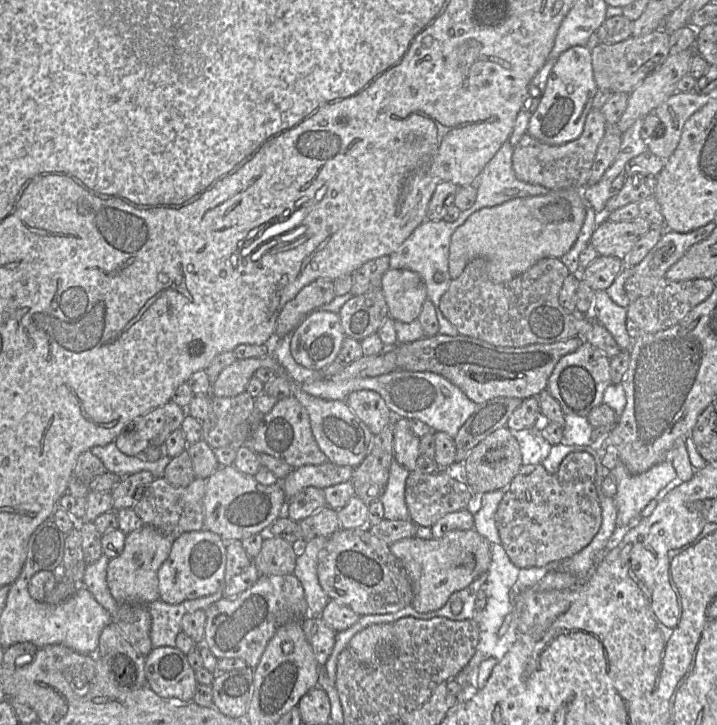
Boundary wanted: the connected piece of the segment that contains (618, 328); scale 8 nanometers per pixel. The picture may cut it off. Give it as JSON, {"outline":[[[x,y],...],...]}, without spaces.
{"outline":[[[605,290],[595,291],[590,316],[611,333],[622,350],[631,349],[634,339],[626,328],[627,309],[613,302]]]}

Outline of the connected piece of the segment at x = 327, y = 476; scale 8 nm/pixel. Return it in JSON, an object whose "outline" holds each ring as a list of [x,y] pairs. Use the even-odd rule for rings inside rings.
{"outline":[[[330,462],[294,468],[283,480],[280,480],[286,496],[286,505],[288,500],[307,487],[325,489],[350,481],[354,468],[339,466]]]}

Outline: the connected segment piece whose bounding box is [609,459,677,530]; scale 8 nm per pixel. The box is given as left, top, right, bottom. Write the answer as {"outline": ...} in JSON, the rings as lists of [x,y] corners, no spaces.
{"outline":[[[618,459],[616,466],[609,472],[614,475],[617,483],[617,492],[613,499],[617,508],[618,530],[631,527],[641,518],[646,505],[677,478],[671,460],[654,465],[644,473],[632,475]]]}

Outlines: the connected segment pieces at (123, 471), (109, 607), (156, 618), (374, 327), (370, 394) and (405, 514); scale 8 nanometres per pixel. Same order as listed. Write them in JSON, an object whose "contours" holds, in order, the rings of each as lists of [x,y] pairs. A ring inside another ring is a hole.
{"contours":[[[[114,441],[104,446],[92,447],[89,452],[99,458],[109,472],[121,477],[140,471],[149,471],[154,478],[161,478],[165,467],[171,460],[170,457],[163,454],[156,461],[142,461],[137,456],[127,456],[120,452]]],[[[104,554],[95,562],[87,564],[81,581],[95,600],[111,615],[117,609],[118,602],[112,597],[106,583],[106,570],[109,558]]],[[[220,587],[209,596],[178,604],[168,604],[160,599],[147,604],[147,609],[151,615],[150,639],[153,648],[175,647],[176,636],[181,631],[182,617],[196,610],[205,610],[222,597],[223,587]]],[[[381,288],[353,296],[340,309],[339,318],[347,337],[361,341],[377,333],[389,318],[389,309]]],[[[370,390],[350,393],[345,402],[353,413],[377,435],[394,419],[382,397]]],[[[393,458],[385,491],[379,498],[384,508],[384,519],[410,519],[410,514],[405,502],[406,480],[409,474],[410,471]]]]}

